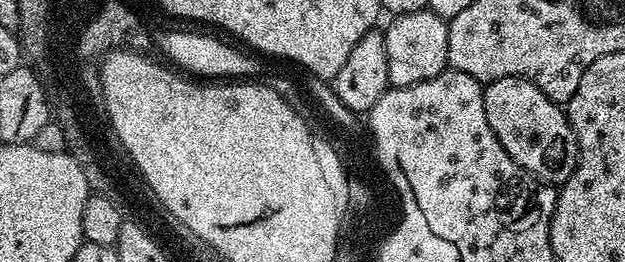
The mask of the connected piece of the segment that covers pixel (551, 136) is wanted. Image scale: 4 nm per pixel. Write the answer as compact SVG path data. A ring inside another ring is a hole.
M506 77L490 82L484 88L483 98L485 99L485 119L489 119L489 127L493 127L493 135L497 135L501 147L509 151L511 158L526 173L556 187L569 179L579 158L579 148L573 127L567 122L567 114L560 102L550 101L532 81L527 81L524 77Z

